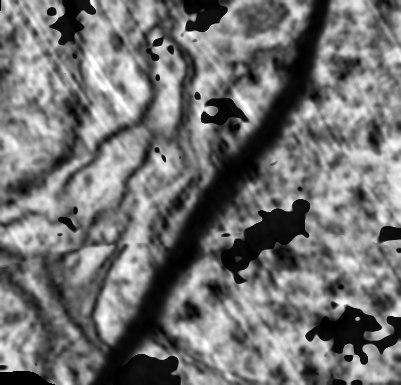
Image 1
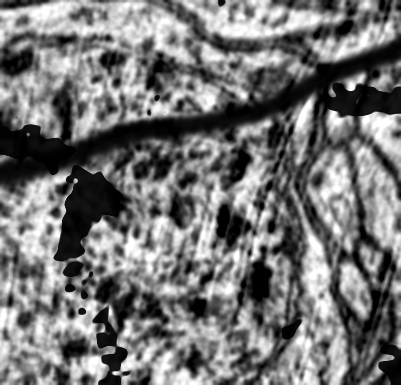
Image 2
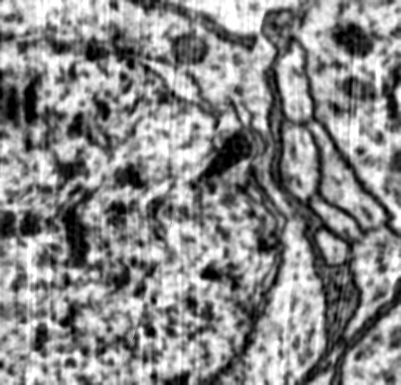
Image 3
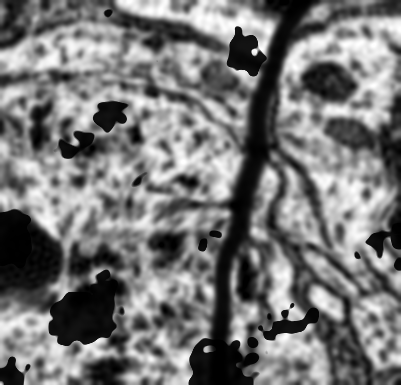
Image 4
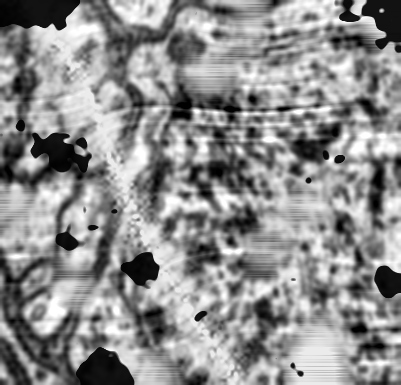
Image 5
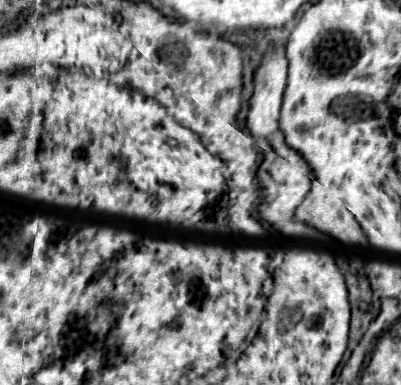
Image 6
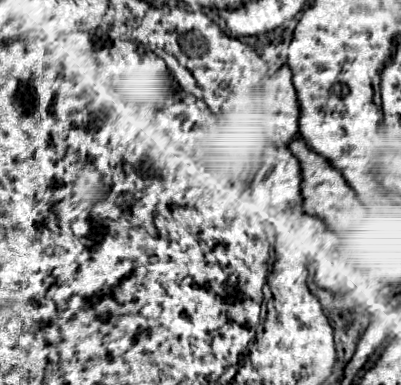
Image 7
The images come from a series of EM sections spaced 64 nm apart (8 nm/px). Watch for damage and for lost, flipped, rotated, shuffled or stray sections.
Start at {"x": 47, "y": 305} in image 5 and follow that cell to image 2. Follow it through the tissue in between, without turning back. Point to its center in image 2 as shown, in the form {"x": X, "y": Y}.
{"x": 354, "y": 288}

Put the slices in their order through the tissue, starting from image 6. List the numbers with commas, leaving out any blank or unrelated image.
6, 4, 3, 7, 2, 1, 5

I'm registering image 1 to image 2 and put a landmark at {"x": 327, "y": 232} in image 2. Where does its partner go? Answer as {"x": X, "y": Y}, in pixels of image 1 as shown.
{"x": 168, "y": 201}

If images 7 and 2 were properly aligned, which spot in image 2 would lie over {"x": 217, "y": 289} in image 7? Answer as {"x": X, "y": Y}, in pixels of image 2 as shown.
{"x": 238, "y": 281}

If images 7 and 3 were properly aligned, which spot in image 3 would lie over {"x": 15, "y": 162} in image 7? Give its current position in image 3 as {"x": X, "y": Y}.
{"x": 0, "y": 165}

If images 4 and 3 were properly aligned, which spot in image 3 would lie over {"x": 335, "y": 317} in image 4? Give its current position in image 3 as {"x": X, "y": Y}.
{"x": 329, "y": 252}

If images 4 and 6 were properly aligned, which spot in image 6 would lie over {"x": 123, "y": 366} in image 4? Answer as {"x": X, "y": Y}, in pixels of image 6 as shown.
{"x": 97, "y": 310}

